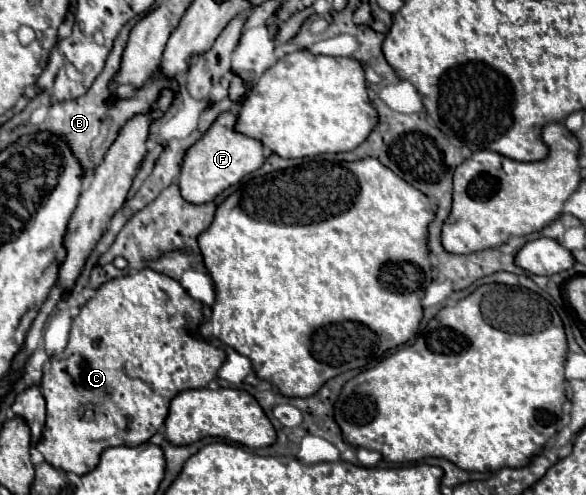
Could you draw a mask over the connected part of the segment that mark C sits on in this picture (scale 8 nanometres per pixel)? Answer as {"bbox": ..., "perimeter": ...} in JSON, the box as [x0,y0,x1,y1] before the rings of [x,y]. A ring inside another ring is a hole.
{"bbox":[36,269,226,475],"perimeter":[[[142,269],[142,271],[136,271],[132,275],[126,275],[126,277],[118,277],[118,279],[112,279],[108,283],[104,283],[98,291],[96,291],[96,297],[92,297],[80,311],[78,315],[74,317],[72,321],[72,329],[70,329],[70,341],[66,345],[66,349],[58,355],[54,355],[50,359],[50,369],[44,373],[42,377],[42,383],[40,383],[40,393],[44,395],[46,399],[46,427],[44,427],[44,433],[36,445],[36,449],[44,455],[46,463],[50,463],[52,467],[60,469],[60,471],[66,471],[66,473],[76,473],[76,475],[86,475],[90,473],[96,465],[98,465],[98,459],[102,455],[104,449],[108,447],[116,447],[116,445],[142,445],[146,443],[154,433],[160,431],[166,415],[168,415],[168,409],[170,409],[170,401],[180,393],[180,391],[186,391],[186,389],[198,389],[198,387],[206,387],[212,379],[216,379],[216,373],[218,369],[222,367],[224,359],[226,359],[226,353],[220,349],[220,347],[214,347],[210,345],[206,339],[202,339],[198,333],[198,327],[202,323],[202,309],[204,305],[196,299],[192,299],[186,289],[182,289],[182,285],[174,279],[170,279],[168,275],[162,275],[158,271],[152,271],[152,269]]]}

